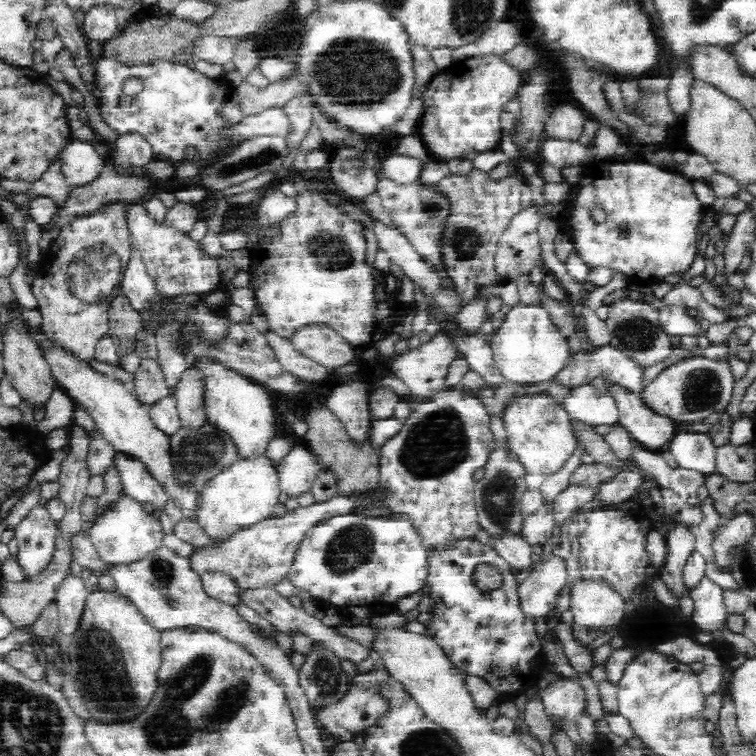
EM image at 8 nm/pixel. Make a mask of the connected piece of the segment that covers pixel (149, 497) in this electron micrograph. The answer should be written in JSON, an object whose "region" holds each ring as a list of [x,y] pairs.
{"region":[[[118,452],[114,461],[120,469],[122,484],[128,497],[144,507],[150,506],[151,510],[166,508],[169,498],[141,462],[128,457],[123,452]]]}

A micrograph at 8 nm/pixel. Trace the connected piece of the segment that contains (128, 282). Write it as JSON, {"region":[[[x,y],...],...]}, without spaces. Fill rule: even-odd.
{"region":[[[132,246],[127,262],[126,268],[122,268],[121,291],[130,298],[133,306],[140,310],[144,306],[144,302],[148,302],[154,296],[157,289],[147,273],[142,255]]]}

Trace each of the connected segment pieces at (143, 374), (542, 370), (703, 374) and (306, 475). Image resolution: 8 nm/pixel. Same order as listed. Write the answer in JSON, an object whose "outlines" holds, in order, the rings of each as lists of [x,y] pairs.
{"outlines":[[[[140,356],[138,369],[133,374],[136,381],[135,393],[138,393],[138,400],[142,404],[150,406],[158,398],[168,395],[157,357]]],[[[520,304],[512,307],[496,334],[492,335],[493,359],[500,374],[504,380],[519,386],[532,386],[545,380],[552,382],[572,358],[568,340],[560,335],[544,308],[524,307]]],[[[690,358],[676,362],[663,370],[640,395],[644,401],[659,414],[668,416],[676,425],[693,424],[710,418],[712,414],[725,411],[730,398],[734,394],[736,379],[726,360],[710,360],[710,358]]],[[[293,445],[278,464],[280,485],[289,497],[306,492],[322,470],[313,452],[303,445]]]]}

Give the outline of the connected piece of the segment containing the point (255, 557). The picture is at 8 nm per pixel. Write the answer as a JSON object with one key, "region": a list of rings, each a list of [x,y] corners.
{"region":[[[378,483],[359,493],[338,494],[324,502],[315,502],[308,508],[298,507],[280,518],[271,517],[240,530],[218,549],[197,550],[190,562],[200,576],[203,570],[224,570],[230,573],[242,589],[274,587],[287,576],[293,565],[296,548],[309,528],[336,515],[360,512],[364,508],[384,508],[390,500],[390,494],[390,487]]]}

